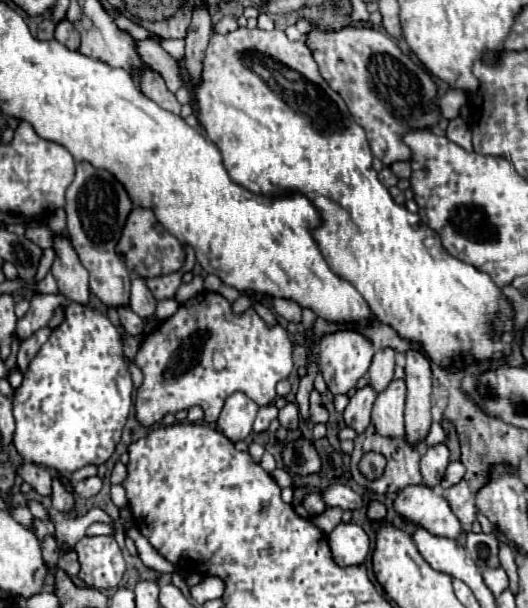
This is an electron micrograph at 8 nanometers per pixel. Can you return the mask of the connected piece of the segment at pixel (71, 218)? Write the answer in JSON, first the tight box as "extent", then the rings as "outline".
{"extent":[66,162,132,308],"outline":[[[76,162],[76,174],[66,188],[66,214],[68,234],[72,248],[80,256],[80,262],[90,272],[90,290],[110,308],[128,308],[130,298],[130,272],[124,266],[124,258],[116,254],[116,244],[122,236],[132,200],[124,186],[102,168],[94,168],[90,162]]]}

